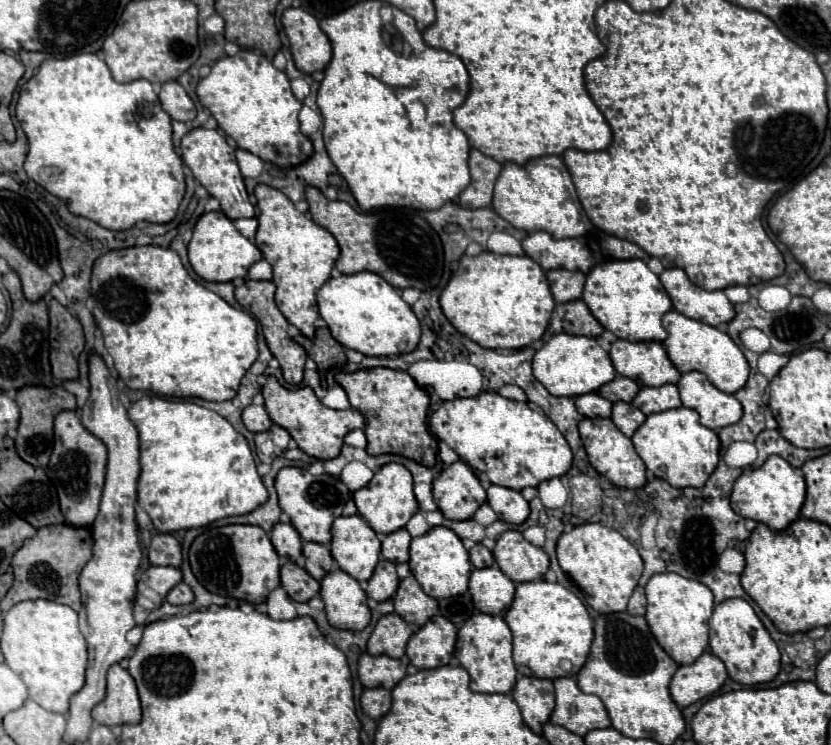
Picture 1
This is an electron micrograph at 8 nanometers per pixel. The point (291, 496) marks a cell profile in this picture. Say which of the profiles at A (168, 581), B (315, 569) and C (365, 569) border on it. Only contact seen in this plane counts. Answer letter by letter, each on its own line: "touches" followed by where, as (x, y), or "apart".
A: apart
B: touches (317, 542)
C: touches (331, 529)

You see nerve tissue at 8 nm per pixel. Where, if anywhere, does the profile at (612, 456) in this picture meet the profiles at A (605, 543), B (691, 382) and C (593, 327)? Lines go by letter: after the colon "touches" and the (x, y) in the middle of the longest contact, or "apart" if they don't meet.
A: apart
B: apart
C: apart

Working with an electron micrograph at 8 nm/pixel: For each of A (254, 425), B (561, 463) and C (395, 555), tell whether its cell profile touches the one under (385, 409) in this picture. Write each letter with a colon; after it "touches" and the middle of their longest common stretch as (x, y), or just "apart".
A: apart
B: touches (429, 429)
C: apart

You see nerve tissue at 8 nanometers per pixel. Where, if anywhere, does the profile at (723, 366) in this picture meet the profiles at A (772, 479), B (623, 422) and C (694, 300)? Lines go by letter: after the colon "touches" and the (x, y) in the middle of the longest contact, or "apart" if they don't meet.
A: apart
B: apart
C: touches (697, 319)

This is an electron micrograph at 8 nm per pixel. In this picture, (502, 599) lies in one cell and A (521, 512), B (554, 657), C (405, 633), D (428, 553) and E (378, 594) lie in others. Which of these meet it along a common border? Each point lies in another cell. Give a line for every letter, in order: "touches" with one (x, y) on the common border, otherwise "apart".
A: apart
B: touches (512, 601)
C: apart
D: touches (468, 580)
E: apart

